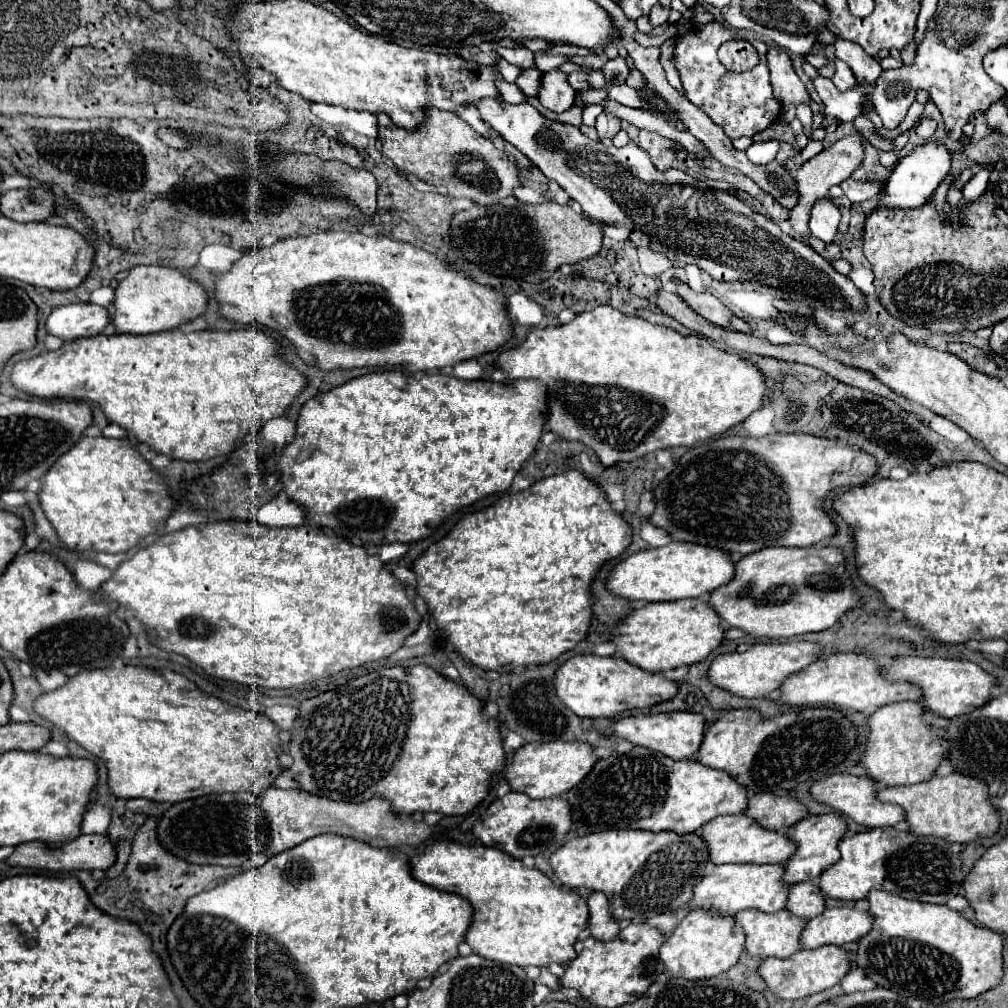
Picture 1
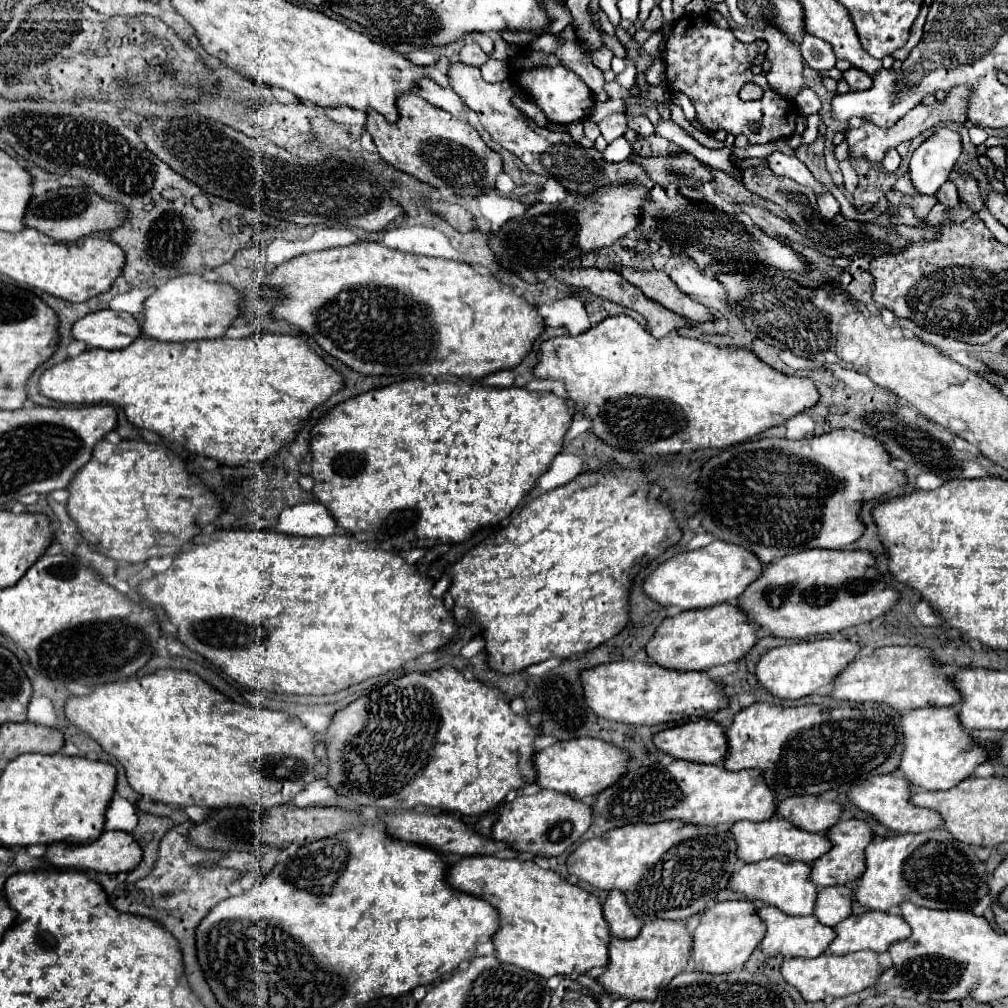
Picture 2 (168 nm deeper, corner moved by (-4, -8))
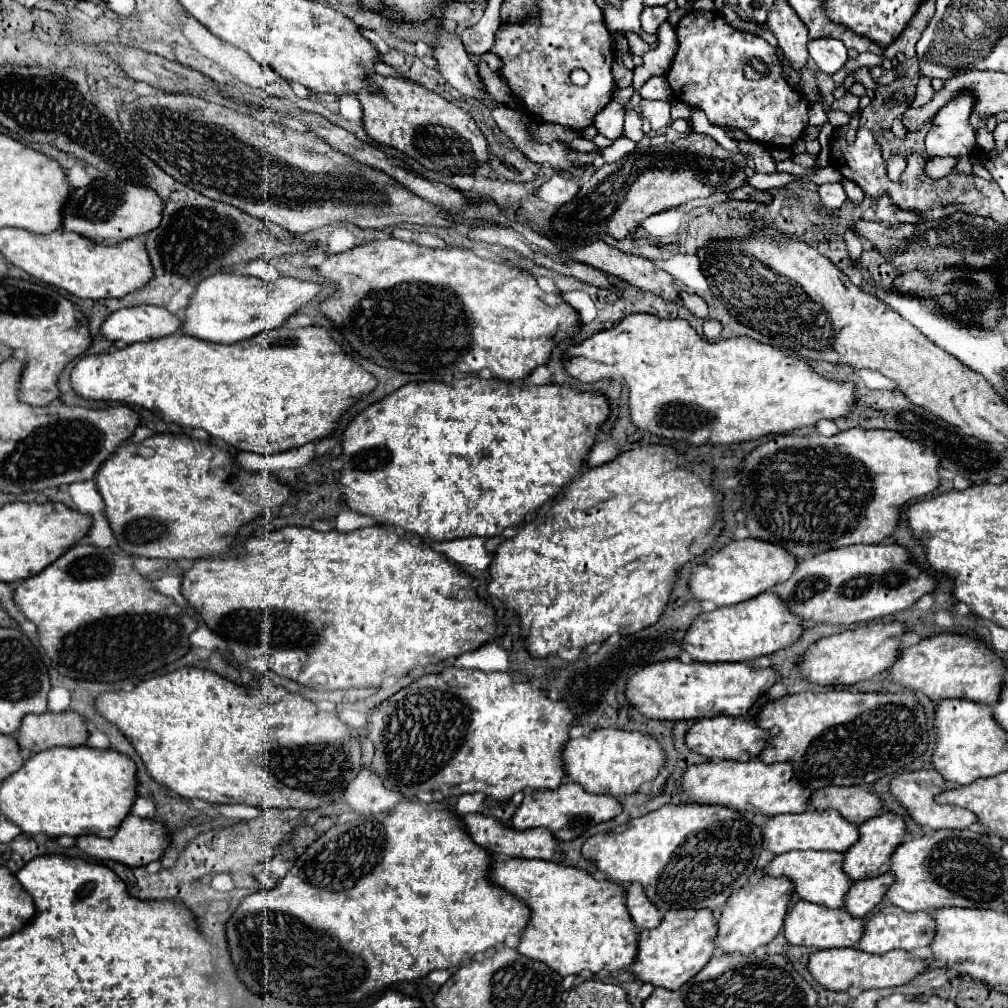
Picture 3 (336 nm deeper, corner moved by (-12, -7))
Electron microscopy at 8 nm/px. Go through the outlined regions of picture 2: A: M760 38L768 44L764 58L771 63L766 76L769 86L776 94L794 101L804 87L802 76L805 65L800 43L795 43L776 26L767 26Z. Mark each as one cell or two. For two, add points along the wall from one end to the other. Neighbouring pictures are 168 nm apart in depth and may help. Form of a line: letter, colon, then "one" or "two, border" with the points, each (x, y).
A: one

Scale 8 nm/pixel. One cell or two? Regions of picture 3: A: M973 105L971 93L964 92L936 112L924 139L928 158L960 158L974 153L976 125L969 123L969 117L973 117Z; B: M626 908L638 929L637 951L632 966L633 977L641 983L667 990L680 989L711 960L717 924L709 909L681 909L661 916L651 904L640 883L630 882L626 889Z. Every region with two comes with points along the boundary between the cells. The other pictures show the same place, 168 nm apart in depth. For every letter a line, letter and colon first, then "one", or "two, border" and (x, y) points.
A: one
B: two, border (662, 916), (657, 926), (639, 931)

